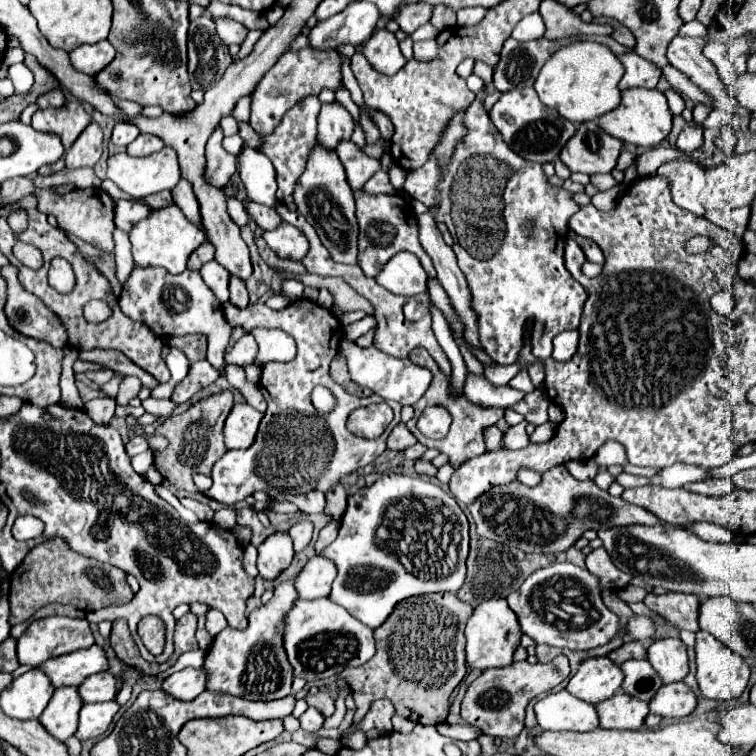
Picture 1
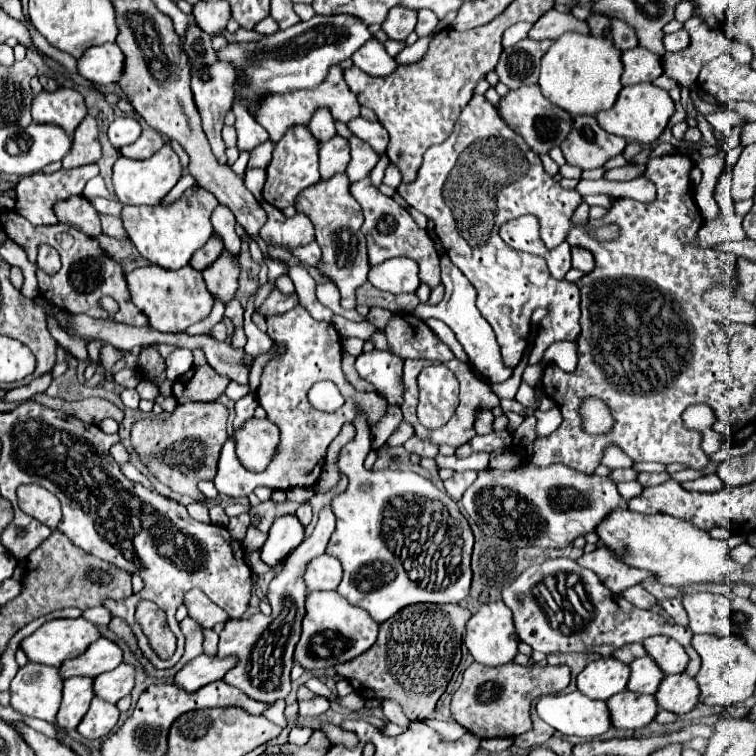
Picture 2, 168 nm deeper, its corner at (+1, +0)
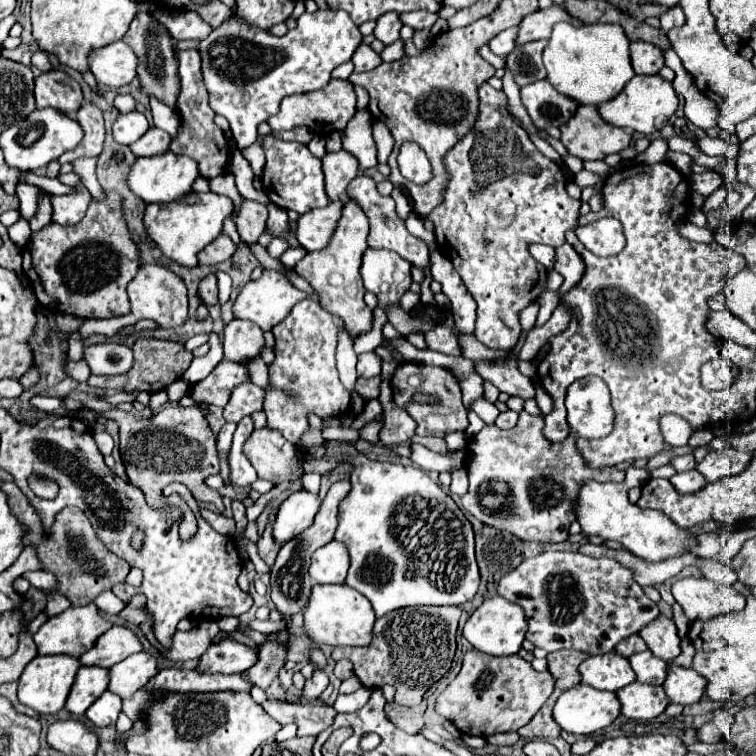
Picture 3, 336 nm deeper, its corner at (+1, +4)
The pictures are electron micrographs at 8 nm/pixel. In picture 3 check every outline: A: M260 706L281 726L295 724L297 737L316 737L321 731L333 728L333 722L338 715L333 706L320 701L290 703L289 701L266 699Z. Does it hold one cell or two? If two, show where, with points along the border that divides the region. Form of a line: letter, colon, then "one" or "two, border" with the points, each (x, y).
A: one

